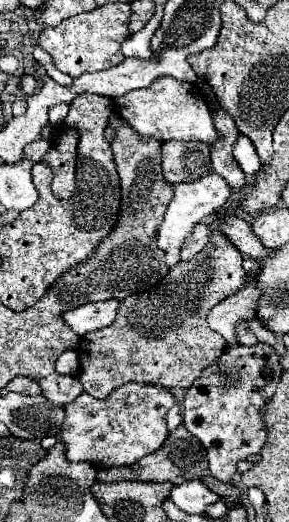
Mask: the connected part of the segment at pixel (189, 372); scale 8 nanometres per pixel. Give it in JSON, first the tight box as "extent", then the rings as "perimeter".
{"extent":[77,211,247,399],"perimeter":[[[223,211],[221,215],[217,215],[215,221],[209,225],[209,229],[211,229],[209,243],[197,253],[195,259],[179,261],[175,267],[171,267],[167,277],[161,279],[159,285],[123,299],[121,307],[117,311],[117,319],[111,327],[97,329],[97,331],[91,331],[81,337],[79,349],[77,349],[81,367],[79,367],[77,377],[79,377],[85,393],[89,393],[95,399],[103,399],[113,389],[117,389],[125,383],[131,383],[131,381],[143,383],[143,385],[159,385],[165,389],[175,389],[175,387],[187,389],[193,381],[197,381],[197,377],[209,363],[219,359],[219,355],[227,347],[227,341],[219,333],[209,329],[207,319],[205,319],[207,311],[213,309],[219,301],[227,299],[229,295],[241,291],[247,283],[247,273],[241,265],[243,263],[241,253],[239,253],[239,249],[235,249],[235,245],[229,241],[229,237],[221,231],[225,213],[229,213],[229,211]]]}

